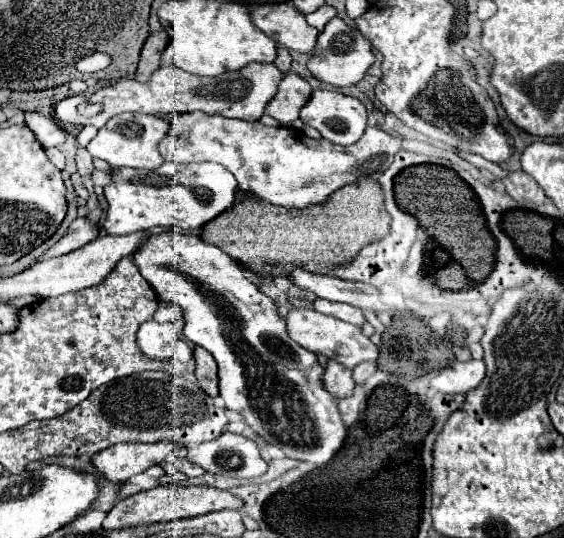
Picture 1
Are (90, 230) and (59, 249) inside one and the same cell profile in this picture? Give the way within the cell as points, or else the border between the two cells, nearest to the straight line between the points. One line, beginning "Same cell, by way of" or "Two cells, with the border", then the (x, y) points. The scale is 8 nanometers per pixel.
Same cell, by way of (74, 239)

